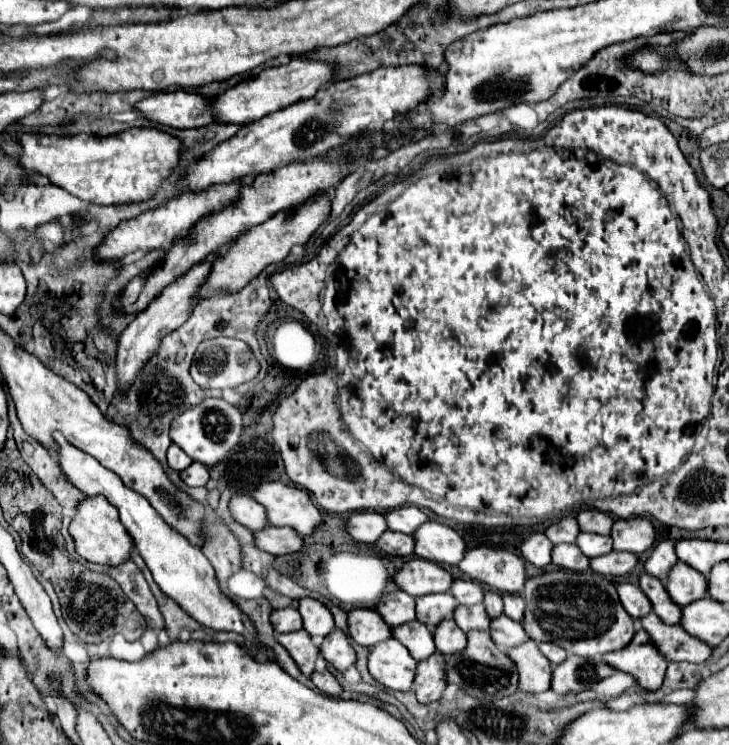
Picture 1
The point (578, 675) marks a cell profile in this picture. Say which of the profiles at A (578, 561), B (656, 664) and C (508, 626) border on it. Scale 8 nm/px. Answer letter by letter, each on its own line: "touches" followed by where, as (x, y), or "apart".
A: apart
B: touches (607, 663)
C: apart

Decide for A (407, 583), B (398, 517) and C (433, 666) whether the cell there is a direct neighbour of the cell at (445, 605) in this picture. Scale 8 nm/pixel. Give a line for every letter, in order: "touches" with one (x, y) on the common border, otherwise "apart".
A: touches (432, 593)
B: apart
C: apart

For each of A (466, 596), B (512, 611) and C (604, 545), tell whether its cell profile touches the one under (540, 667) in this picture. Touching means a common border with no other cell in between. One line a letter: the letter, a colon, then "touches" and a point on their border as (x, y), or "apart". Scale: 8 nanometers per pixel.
A: apart
B: apart
C: apart

